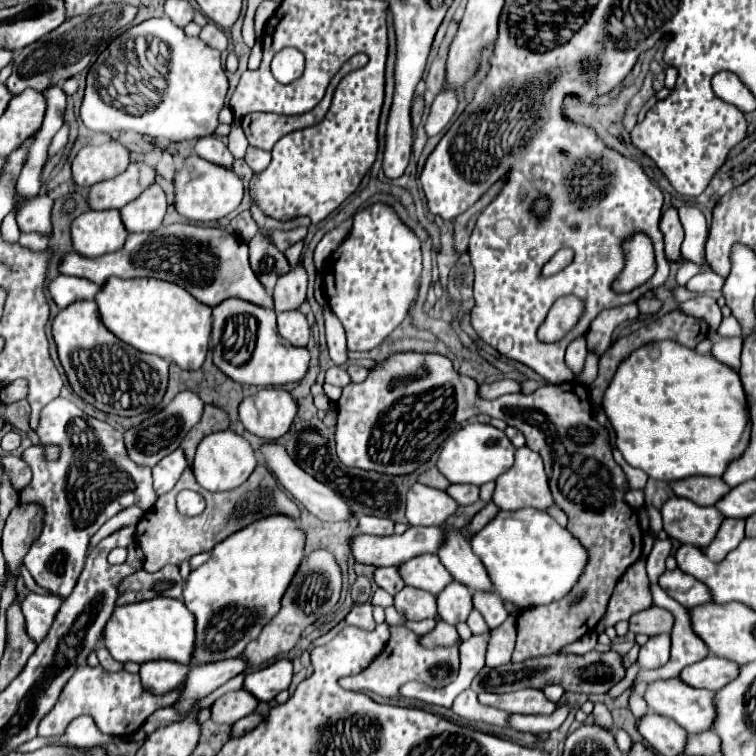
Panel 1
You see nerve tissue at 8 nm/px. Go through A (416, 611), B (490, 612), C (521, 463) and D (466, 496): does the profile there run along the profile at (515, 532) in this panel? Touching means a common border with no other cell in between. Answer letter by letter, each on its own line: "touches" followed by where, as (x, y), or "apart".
A: apart
B: touches (499, 595)
C: touches (522, 507)
D: apart

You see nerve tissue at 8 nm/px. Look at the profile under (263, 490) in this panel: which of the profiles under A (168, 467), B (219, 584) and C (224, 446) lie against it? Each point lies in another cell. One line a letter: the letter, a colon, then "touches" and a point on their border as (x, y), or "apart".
A: touches (174, 484)
B: touches (254, 522)
C: touches (222, 490)

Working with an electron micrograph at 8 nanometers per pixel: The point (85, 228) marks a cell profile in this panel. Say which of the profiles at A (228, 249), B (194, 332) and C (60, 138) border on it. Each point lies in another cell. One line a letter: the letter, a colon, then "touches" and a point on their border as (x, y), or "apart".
A: touches (103, 253)
B: apart
C: apart

